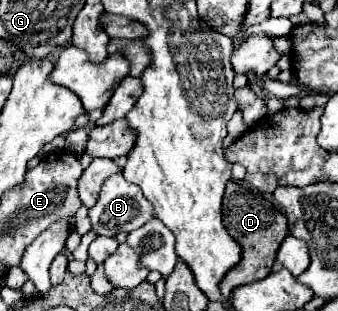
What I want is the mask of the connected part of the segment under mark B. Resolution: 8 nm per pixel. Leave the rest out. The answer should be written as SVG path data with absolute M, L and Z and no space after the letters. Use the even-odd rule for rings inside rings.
M114 174L102 184L98 202L88 210L88 220L92 224L92 230L98 236L116 236L118 232L136 230L150 218L154 218L152 204L144 198L144 194L140 192L140 186L126 182L122 174Z

